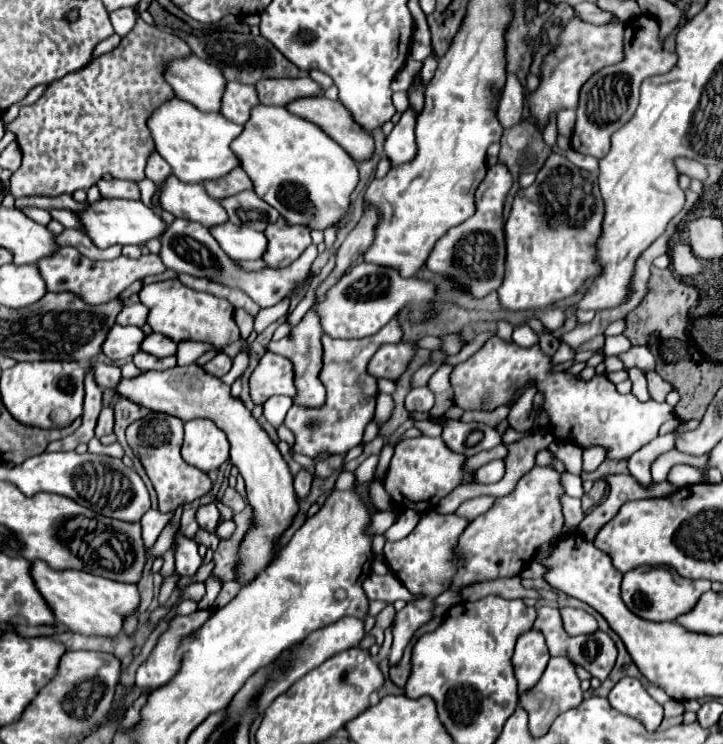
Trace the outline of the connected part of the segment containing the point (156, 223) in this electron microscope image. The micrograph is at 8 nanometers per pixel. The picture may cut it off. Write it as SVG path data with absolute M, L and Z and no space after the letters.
M103 198L95 204L91 204L85 212L79 214L83 226L85 226L85 234L99 246L99 248L107 248L113 244L135 244L141 246L153 238L163 236L163 230L167 230L167 224L163 222L163 218L153 212L149 206L145 206L141 200L109 200Z

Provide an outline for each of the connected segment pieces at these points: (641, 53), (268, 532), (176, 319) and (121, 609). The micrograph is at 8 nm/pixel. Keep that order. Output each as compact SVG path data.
M641 14L627 24L625 46L625 60L621 64L603 68L601 72L593 74L581 88L577 124L571 138L572 149L581 154L589 154L593 158L607 156L613 132L623 128L637 110L641 82L647 76L669 72L677 62L677 54L671 54L663 48L657 20L647 14Z
M197 364L183 368L175 366L163 372L143 372L141 376L131 380L123 378L117 386L117 392L149 410L165 412L185 422L193 418L209 418L227 434L227 440L231 444L231 462L237 466L239 474L245 480L247 500L253 508L251 526L237 550L237 582L247 584L255 580L255 576L263 568L267 568L271 558L277 556L277 542L299 512L299 498L293 490L293 476L275 442L271 442L267 432L261 430L261 426L243 406L243 402L229 394L229 386L223 384L219 378L207 374Z
M179 280L145 284L139 292L139 300L149 308L147 322L151 324L153 332L165 334L175 342L207 342L215 348L225 348L241 340L233 318L233 306L229 302L219 300L207 292L195 292L183 286Z
M35 560L31 568L31 576L35 580L37 590L47 600L59 624L63 624L69 632L77 632L83 636L105 636L115 638L123 630L123 620L127 616L137 614L141 596L137 584L123 584L115 580L107 580L101 576L93 576L81 570L51 570L43 560Z

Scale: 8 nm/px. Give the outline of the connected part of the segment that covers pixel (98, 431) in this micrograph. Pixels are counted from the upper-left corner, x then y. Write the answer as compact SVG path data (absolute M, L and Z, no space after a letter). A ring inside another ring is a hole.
M105 406L99 414L99 420L97 420L97 428L95 428L95 436L101 438L105 434L111 434L113 432L113 408Z

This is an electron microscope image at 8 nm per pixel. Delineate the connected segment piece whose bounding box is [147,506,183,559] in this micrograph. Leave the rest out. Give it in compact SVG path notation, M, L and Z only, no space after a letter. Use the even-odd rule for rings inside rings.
M183 506L177 508L173 514L173 517L167 523L157 541L147 552L147 559L151 556L153 559L163 556L163 554L172 546L173 538L177 530L181 525L181 516L183 513Z

